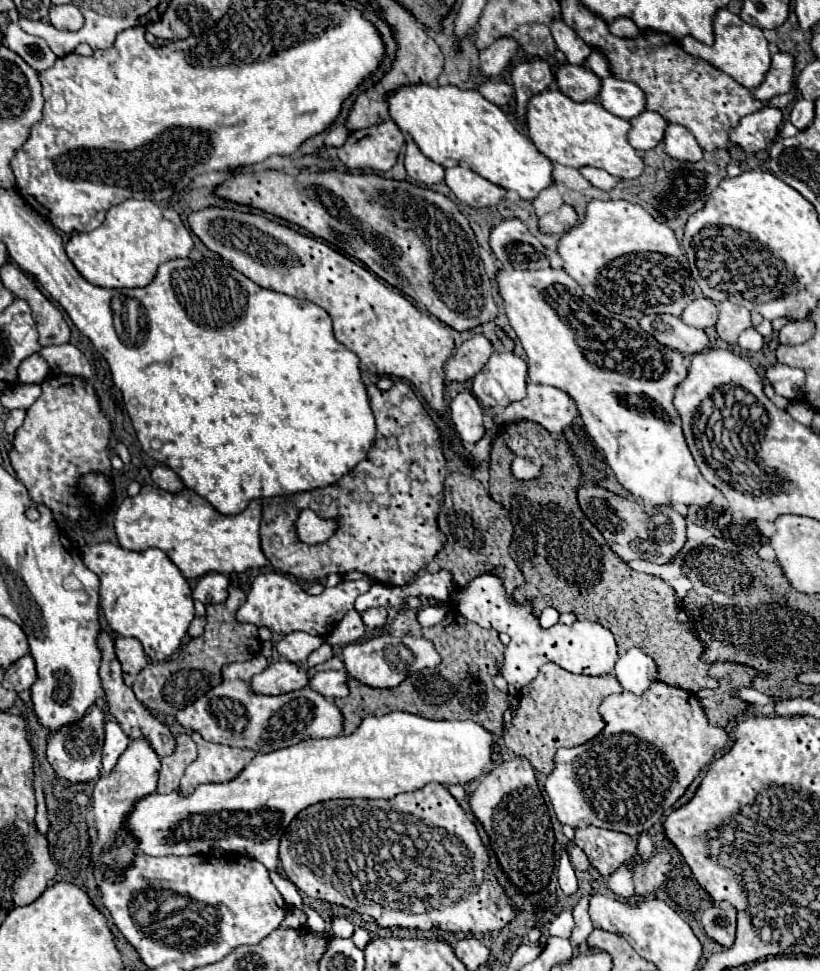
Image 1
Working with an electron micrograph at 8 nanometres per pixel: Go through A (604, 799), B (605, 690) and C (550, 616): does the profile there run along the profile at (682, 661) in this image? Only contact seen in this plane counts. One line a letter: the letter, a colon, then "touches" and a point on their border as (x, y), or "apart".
A: touches (676, 686)
B: apart
C: touches (547, 607)

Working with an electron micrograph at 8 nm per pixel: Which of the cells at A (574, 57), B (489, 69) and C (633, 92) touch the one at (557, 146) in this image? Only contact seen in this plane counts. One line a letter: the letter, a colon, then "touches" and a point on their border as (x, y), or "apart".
A: apart
B: apart
C: touches (610, 111)

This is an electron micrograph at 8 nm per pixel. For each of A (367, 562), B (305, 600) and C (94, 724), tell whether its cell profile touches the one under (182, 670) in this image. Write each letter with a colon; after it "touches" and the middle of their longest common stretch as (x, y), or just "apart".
A: apart
B: touches (236, 614)
C: apart

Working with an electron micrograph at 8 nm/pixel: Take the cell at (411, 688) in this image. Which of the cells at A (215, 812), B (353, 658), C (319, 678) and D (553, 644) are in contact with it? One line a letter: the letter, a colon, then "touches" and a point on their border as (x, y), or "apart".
A: touches (424, 717)
B: touches (407, 675)
C: touches (347, 688)
D: touches (473, 621)

